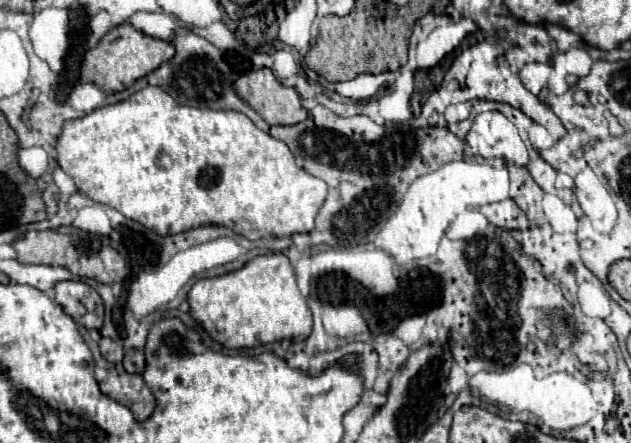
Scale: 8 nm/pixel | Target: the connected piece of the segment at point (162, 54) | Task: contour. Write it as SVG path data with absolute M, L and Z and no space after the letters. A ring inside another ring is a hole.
M121 24L107 32L101 42L89 50L81 64L81 82L91 82L99 86L105 94L115 94L119 90L129 88L135 80L147 76L155 68L159 68L163 62L171 60L175 54L175 48L159 38L151 38L139 30L135 30L129 24Z

